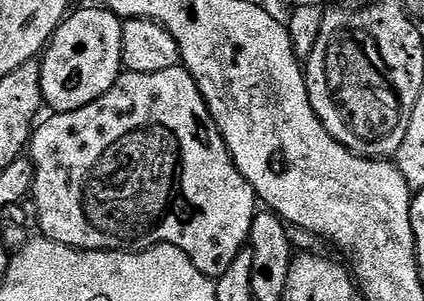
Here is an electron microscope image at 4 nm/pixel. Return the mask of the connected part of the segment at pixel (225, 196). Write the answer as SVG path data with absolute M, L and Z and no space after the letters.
M175 65L166 71L153 73L121 72L114 87L110 87L110 91L106 91L106 95L102 95L94 103L78 107L78 111L52 113L46 117L33 128L30 138L30 156L36 168L30 197L33 202L36 200L36 217L40 220L39 232L43 236L54 243L85 251L139 251L153 249L156 245L173 245L187 255L190 263L194 263L194 267L198 267L204 277L215 279L226 275L230 263L234 263L234 259L248 244L250 227L258 212L258 198L248 180L232 162L226 143L202 99L202 91L198 91L198 83L188 74L187 69Z

